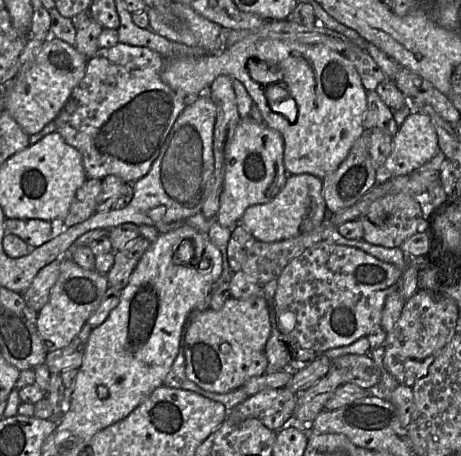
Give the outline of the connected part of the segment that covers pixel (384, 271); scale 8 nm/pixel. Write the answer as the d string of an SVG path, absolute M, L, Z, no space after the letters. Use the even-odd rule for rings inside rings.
M322 241L293 258L277 279L274 295L279 331L296 340L301 348L324 353L347 346L381 329L382 310L390 287L397 284L403 271L355 247Z

